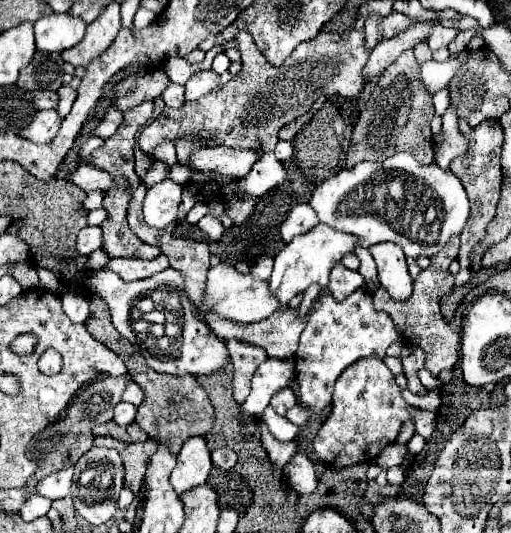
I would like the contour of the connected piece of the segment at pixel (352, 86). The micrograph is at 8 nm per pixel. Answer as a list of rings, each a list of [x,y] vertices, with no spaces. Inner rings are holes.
[[[358,30],[344,34],[320,32],[314,40],[298,44],[280,68],[268,64],[248,32],[240,32],[236,42],[242,54],[242,70],[226,86],[196,102],[186,102],[176,110],[164,108],[138,138],[138,146],[144,154],[152,156],[154,148],[164,140],[174,142],[182,136],[204,132],[206,138],[218,146],[254,150],[256,156],[262,158],[278,144],[278,130],[300,114],[306,114],[318,96],[340,94],[352,98],[358,96],[366,84],[362,70],[368,60],[368,50],[364,48],[364,34]]]

